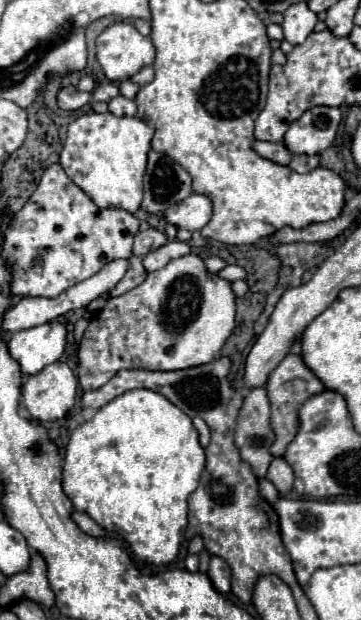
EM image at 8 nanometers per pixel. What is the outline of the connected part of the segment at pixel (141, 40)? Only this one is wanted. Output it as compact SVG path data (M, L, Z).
M115 22L97 36L97 60L111 82L129 80L141 68L153 64L151 38L137 32L131 22Z

